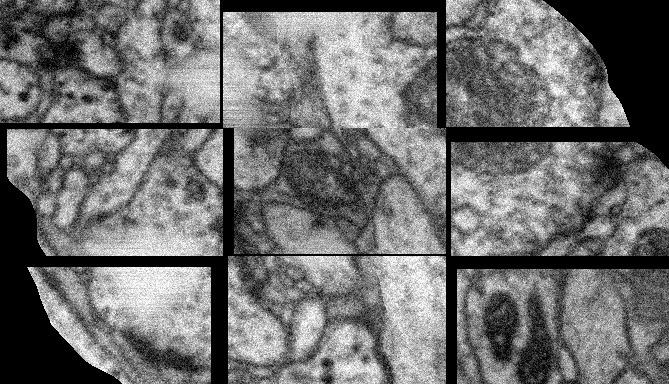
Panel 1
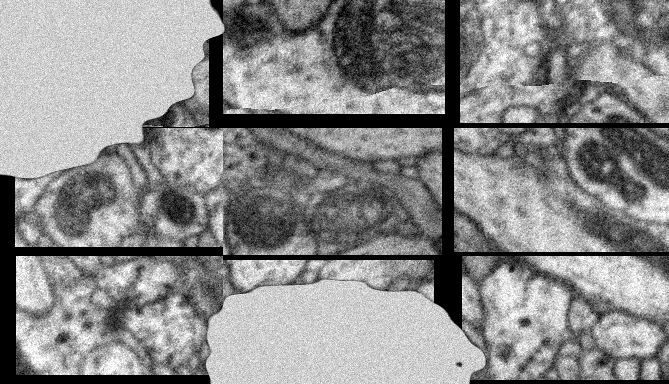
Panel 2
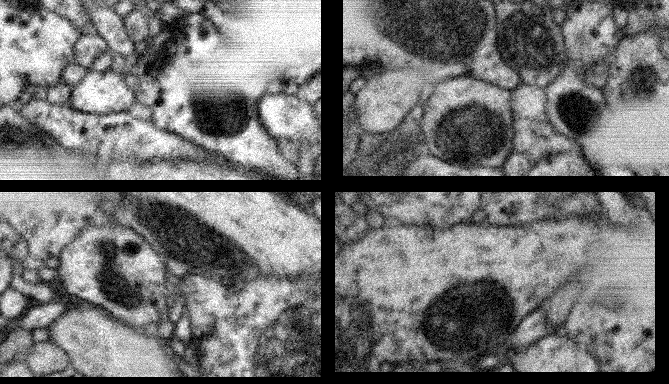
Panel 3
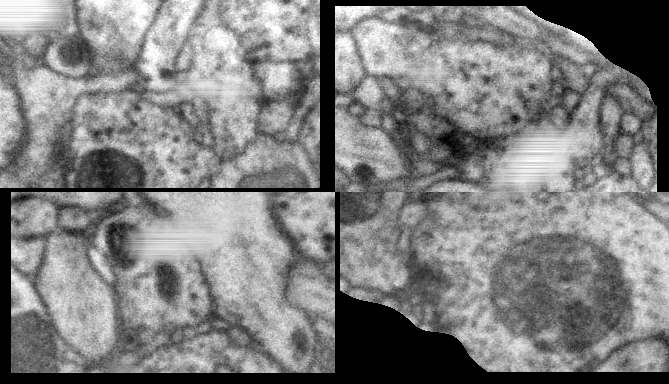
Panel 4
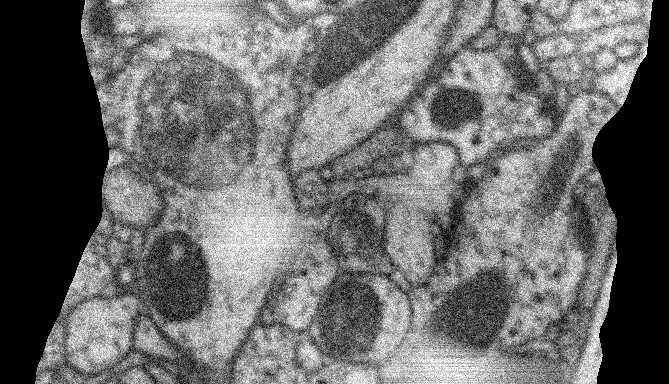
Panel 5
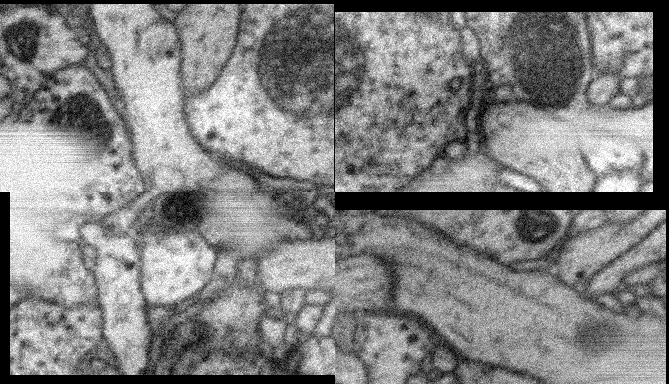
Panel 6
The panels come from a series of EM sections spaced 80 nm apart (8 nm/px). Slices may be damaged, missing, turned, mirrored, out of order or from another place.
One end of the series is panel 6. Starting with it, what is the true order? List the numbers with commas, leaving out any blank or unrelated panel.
6, 4, 1, 2, 5, 3

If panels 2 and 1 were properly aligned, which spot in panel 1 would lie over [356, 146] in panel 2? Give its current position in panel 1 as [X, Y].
[342, 121]

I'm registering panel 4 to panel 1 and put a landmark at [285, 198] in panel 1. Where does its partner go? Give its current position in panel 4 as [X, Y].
[404, 187]

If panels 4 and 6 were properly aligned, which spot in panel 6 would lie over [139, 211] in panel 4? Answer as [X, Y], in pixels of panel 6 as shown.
[538, 255]

